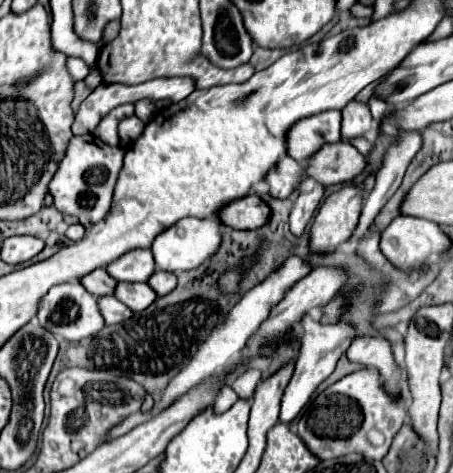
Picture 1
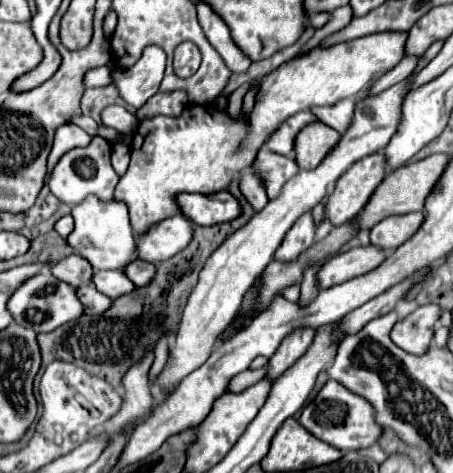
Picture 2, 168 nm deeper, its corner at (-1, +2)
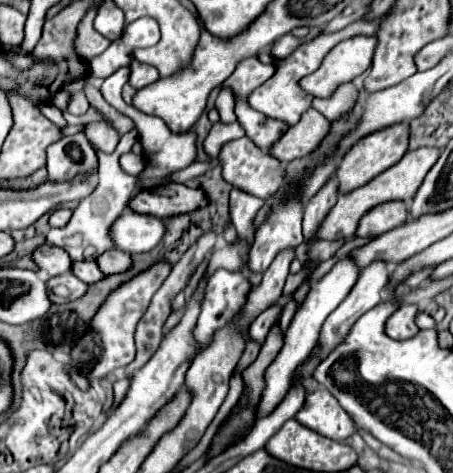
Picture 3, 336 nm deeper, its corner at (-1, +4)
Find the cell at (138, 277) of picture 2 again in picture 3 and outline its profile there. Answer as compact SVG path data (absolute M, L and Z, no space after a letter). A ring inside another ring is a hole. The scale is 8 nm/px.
M114 250L114 252L104 252L102 256L98 256L98 266L102 268L102 272L104 274L122 274L122 272L126 272L126 270L130 270L132 268L132 258L130 258L130 254L126 254L126 252L122 252L122 250Z

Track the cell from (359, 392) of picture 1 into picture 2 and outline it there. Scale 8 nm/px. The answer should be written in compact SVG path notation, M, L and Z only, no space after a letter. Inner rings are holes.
M328 380L322 386L322 390L316 394L316 398L310 404L306 404L306 408L300 414L300 424L322 442L344 452L368 448L378 440L382 432L382 428L374 420L372 406L364 398L348 392L344 386L340 386L334 380Z

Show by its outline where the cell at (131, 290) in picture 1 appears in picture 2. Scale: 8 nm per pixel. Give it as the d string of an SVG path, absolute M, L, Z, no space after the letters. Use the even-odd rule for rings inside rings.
M98 270L94 272L94 286L108 298L118 298L134 290L134 284L122 274L122 270Z

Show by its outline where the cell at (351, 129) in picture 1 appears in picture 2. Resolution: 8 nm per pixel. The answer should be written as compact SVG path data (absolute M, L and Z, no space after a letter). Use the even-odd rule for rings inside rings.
M404 56L402 62L398 62L398 66L394 66L394 70L386 72L384 76L378 78L378 82L372 84L370 96L376 96L376 94L380 94L382 90L386 90L386 88L390 88L390 86L402 82L404 78L408 78L408 76L416 70L418 62L420 62L420 56Z

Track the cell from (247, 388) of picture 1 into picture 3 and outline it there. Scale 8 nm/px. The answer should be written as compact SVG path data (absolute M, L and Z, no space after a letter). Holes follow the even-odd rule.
M270 306L270 308L266 308L266 310L262 312L262 316L258 316L258 318L252 322L252 326L250 326L250 340L252 340L252 342L264 344L264 338L268 336L270 326L274 324L274 320L276 320L280 308L282 308L282 306Z

